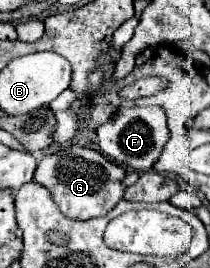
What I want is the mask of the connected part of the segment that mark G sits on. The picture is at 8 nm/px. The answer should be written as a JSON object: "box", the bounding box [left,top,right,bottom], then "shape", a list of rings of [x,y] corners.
{"box":[34,144,126,220],"shape":[[[74,144],[54,154],[42,156],[42,160],[38,162],[34,180],[46,190],[50,190],[50,194],[54,196],[54,202],[58,204],[64,216],[74,220],[88,220],[88,218],[104,216],[122,200],[124,176],[126,176],[124,168],[112,164],[100,152]]]}

